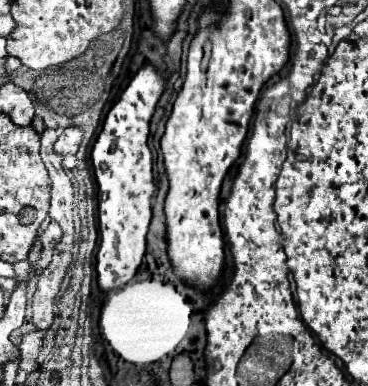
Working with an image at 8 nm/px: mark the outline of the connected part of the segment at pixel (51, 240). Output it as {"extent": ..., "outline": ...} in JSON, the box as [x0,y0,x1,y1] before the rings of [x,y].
{"extent":[37,222,61,270],"outline":[[[57,222],[49,224],[49,228],[43,232],[41,240],[43,240],[43,252],[41,252],[41,260],[37,262],[37,270],[47,268],[49,262],[51,262],[51,258],[53,258],[53,248],[61,240],[61,228],[59,228],[59,224]]]}

